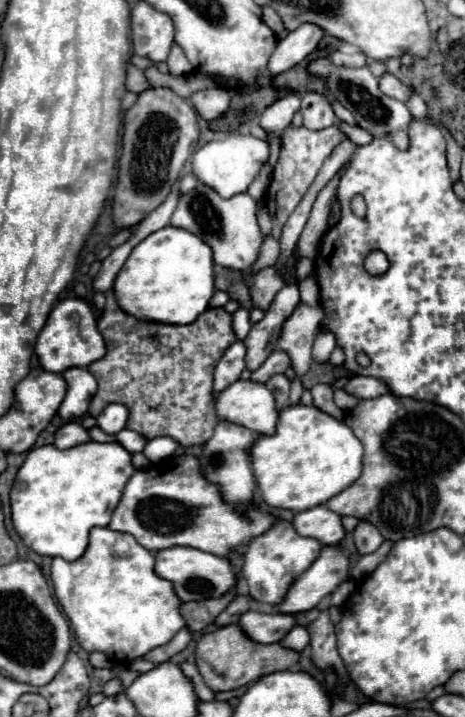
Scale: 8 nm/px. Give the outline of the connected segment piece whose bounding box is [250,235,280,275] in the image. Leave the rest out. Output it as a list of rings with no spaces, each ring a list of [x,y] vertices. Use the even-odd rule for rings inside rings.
[[[268,235],[268,237],[264,239],[264,245],[262,245],[262,249],[260,249],[260,255],[258,255],[256,263],[250,267],[250,271],[256,275],[258,271],[262,271],[262,267],[274,265],[276,259],[278,259],[278,253],[280,253],[278,241],[276,241],[272,235]]]

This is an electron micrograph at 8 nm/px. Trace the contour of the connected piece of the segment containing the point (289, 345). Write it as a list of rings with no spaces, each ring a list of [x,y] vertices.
[[[298,303],[298,307],[292,311],[292,315],[282,325],[280,337],[278,337],[278,349],[286,351],[292,359],[295,378],[290,389],[290,401],[298,404],[304,391],[301,383],[302,375],[308,373],[312,363],[312,343],[318,331],[318,323],[324,319],[322,307],[312,307],[306,303]]]

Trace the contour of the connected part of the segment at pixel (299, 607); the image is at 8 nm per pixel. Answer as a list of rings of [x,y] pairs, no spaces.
[[[322,547],[320,557],[310,565],[306,573],[302,573],[284,601],[276,605],[280,613],[302,613],[318,607],[340,583],[350,577],[350,557],[338,547]]]

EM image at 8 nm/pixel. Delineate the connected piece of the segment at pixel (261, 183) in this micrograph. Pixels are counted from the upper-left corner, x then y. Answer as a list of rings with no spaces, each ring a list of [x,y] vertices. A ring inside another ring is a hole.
[[[267,161],[263,164],[258,176],[248,189],[248,194],[255,200],[260,200],[270,185],[270,178],[272,174],[272,167]]]

